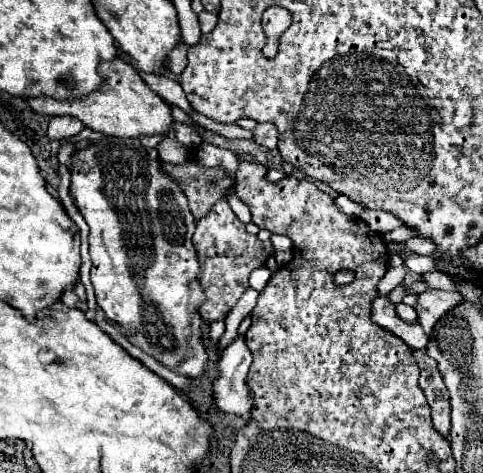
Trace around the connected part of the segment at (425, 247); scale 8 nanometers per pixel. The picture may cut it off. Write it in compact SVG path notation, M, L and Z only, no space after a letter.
M411 238L405 242L407 248L411 252L417 252L417 254L427 254L427 256L435 256L439 252L439 246L431 240L431 238Z

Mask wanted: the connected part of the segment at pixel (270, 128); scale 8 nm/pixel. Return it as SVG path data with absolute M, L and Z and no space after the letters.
M263 122L261 126L257 126L255 130L255 140L261 144L261 146L267 146L269 150L275 150L277 148L277 126L273 122Z

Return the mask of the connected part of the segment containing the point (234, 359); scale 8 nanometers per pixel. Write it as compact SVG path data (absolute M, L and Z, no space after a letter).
M239 334L221 354L219 378L213 384L215 404L221 412L247 416L253 408L253 392L247 386L247 374L253 364L253 354L247 348L245 336Z

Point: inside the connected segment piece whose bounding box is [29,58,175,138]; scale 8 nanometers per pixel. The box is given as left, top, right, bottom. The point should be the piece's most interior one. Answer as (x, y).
(124, 106)

